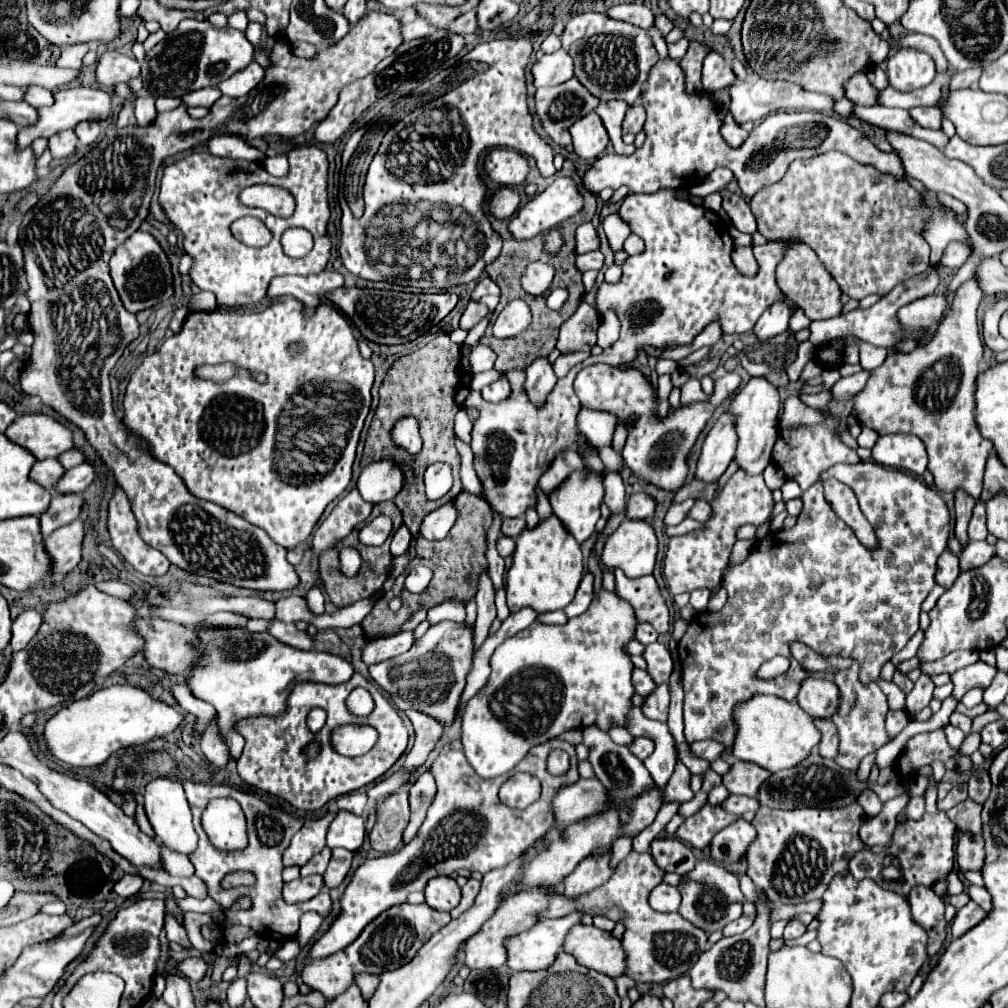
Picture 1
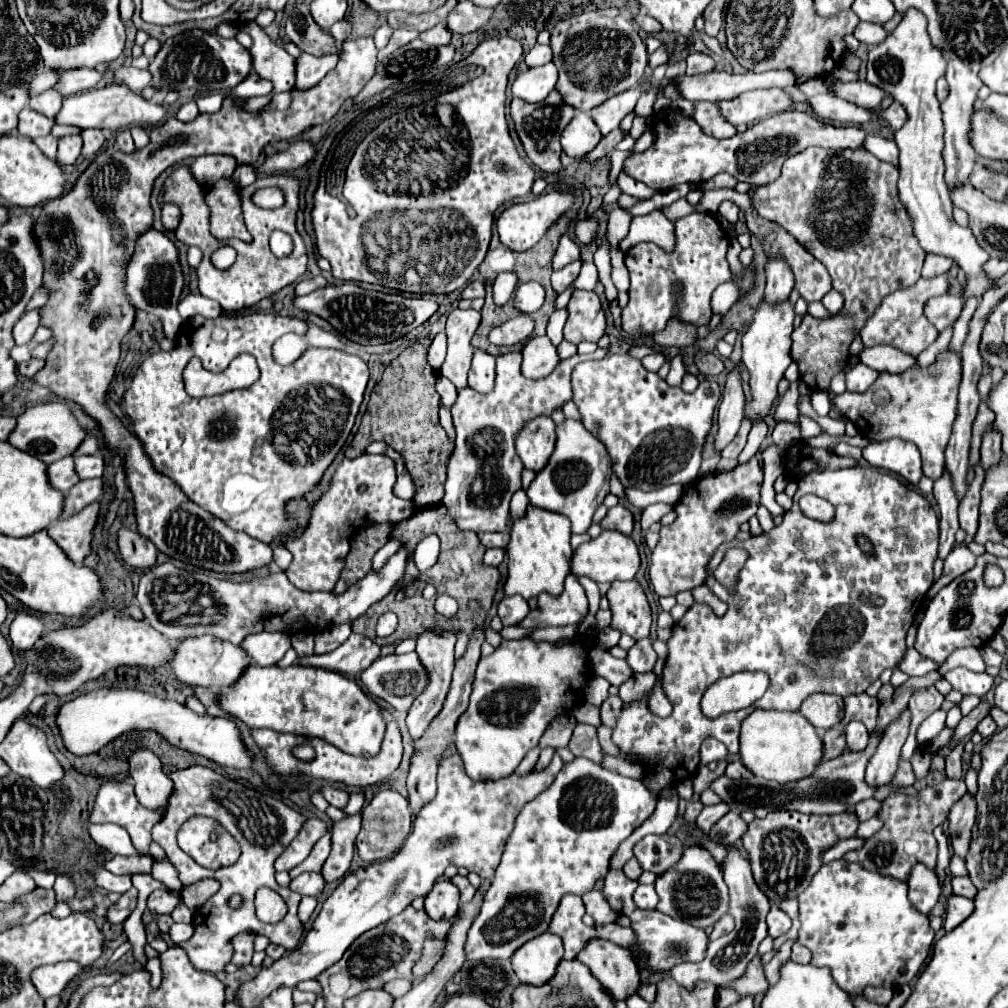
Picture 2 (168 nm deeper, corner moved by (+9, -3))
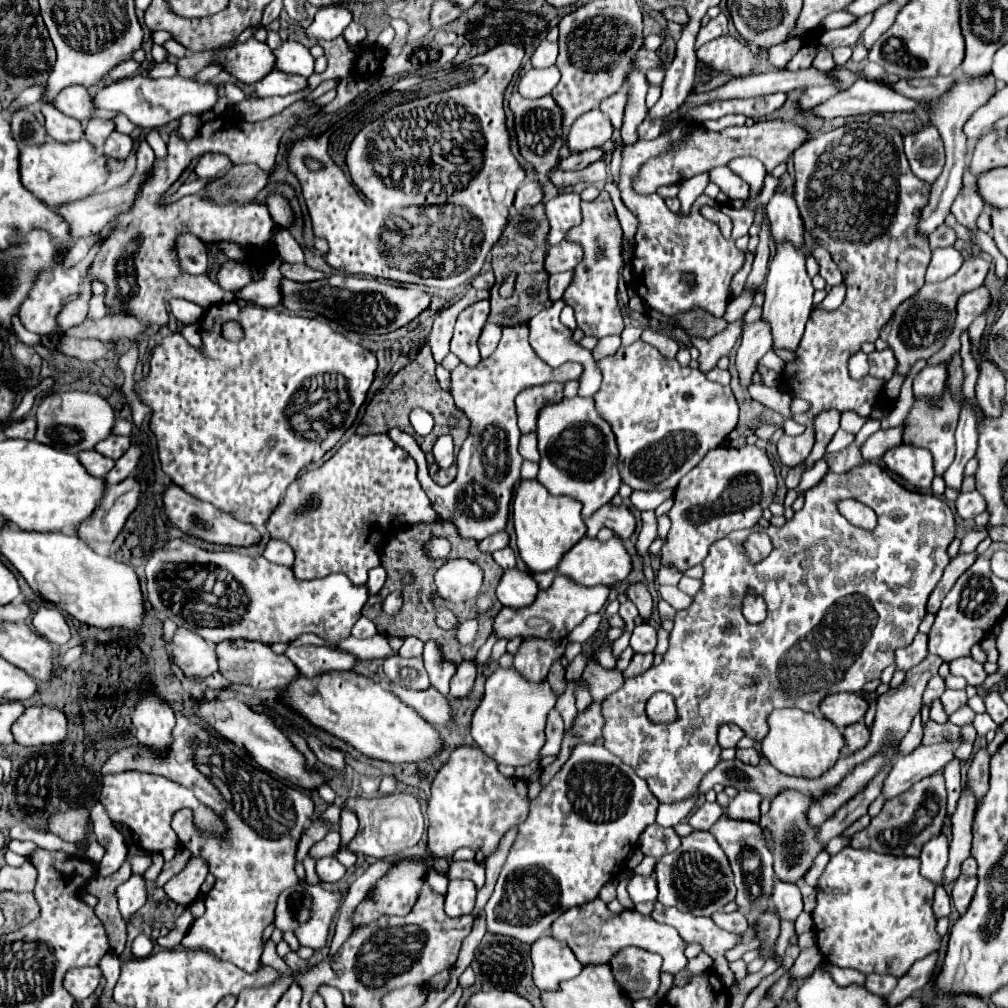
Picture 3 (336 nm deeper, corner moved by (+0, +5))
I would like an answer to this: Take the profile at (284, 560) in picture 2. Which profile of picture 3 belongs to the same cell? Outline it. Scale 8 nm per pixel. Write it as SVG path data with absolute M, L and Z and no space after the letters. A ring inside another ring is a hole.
M270 540L266 544L262 556L266 560L270 560L272 564L282 564L282 566L292 566L294 564L294 552L282 540Z

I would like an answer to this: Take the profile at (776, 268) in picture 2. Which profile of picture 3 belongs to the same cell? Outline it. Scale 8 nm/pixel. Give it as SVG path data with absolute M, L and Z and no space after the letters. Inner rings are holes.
M776 192L772 196L772 200L768 202L766 210L770 216L774 240L776 242L792 240L808 256L808 248L804 244L804 228L802 228L800 212L798 212L794 198L784 194L784 192Z

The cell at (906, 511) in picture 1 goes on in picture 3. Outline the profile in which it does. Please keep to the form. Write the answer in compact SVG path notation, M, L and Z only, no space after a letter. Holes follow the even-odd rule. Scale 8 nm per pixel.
M866 462L864 466L860 468L854 468L852 472L848 474L832 474L828 472L824 476L824 480L806 490L804 492L806 496L806 502L804 502L804 508L800 512L794 514L794 518L790 522L786 522L782 528L774 528L774 526L768 526L766 532L770 534L772 538L772 544L774 544L774 550L770 552L768 558L760 560L760 562L750 562L750 558L746 556L744 552L744 542L746 538L753 532L763 531L763 527L759 524L751 529L743 529L740 532L732 532L720 540L716 540L716 544L712 544L706 560L702 562L704 566L704 586L702 590L694 596L694 602L690 608L686 610L680 610L674 618L674 628L670 632L670 646L668 646L668 652L664 654L662 662L654 668L650 668L648 672L636 676L636 678L626 678L622 688L618 688L616 692L612 692L610 696L606 696L602 700L602 716L604 716L604 746L618 758L622 758L626 764L630 764L634 768L634 772L648 782L652 794L658 798L658 802L680 802L680 800L686 800L690 796L698 796L700 794L700 782L702 778L712 770L716 768L716 764L720 762L720 744L718 744L718 728L726 722L732 722L736 726L740 726L746 736L754 738L756 744L760 744L764 740L764 736L768 734L768 726L766 726L766 718L770 716L772 710L776 708L800 708L804 712L816 712L820 702L826 698L826 696L832 696L832 694L838 694L838 692L858 692L868 680L874 680L874 678L880 678L882 670L890 664L894 664L894 652L898 648L904 648L908 644L912 644L914 636L918 634L918 626L922 622L922 618L926 616L926 600L930 596L930 592L936 588L936 584L940 582L940 576L946 568L946 564L950 562L950 556L946 552L948 544L954 540L954 532L956 532L956 522L954 522L954 514L952 510L948 508L948 504L934 496L934 494L928 494L928 492L912 492L912 490L906 490L902 488L896 480L890 478L890 472L882 466L878 466L876 462ZM846 498L854 498L866 506L870 506L876 516L878 516L878 524L874 530L862 530L862 528L856 528L852 526L850 522L846 522L846 518L838 512L838 502L840 500L846 500ZM752 590L754 594L762 596L764 602L766 602L766 608L768 608L768 616L764 622L760 624L750 624L744 616L742 616L742 602L744 602L744 596L746 592ZM654 692L668 692L676 698L678 702L678 720L672 722L672 724L652 724L646 716L646 702L648 698L654 694Z

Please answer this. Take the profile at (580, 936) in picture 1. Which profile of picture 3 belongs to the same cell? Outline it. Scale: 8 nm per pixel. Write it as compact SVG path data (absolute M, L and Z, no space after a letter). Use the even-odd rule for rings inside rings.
M624 948L624 952L620 952L610 966L616 982L632 1000L652 998L658 992L662 966L660 956L640 948Z

